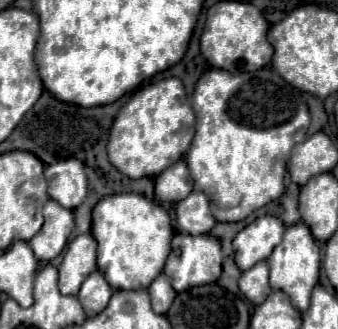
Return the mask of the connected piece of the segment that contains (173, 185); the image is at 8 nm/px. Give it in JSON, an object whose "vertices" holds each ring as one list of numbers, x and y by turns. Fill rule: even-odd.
{"vertices":[[178,160,155,177,155,196,162,202,184,200,192,192,192,178,184,160]]}

